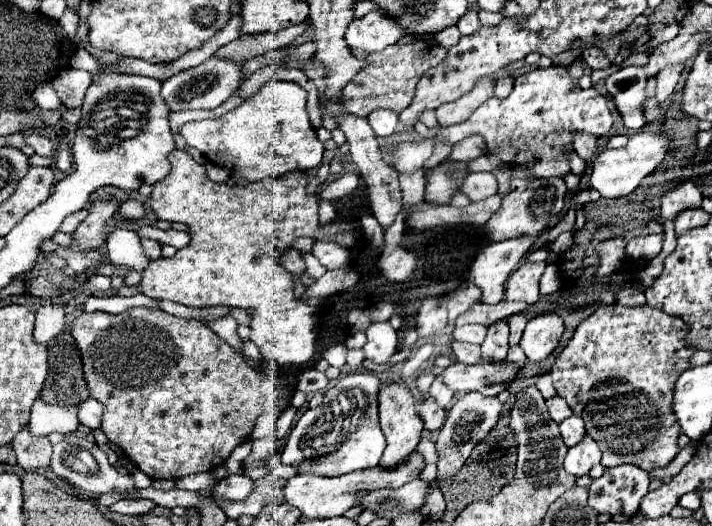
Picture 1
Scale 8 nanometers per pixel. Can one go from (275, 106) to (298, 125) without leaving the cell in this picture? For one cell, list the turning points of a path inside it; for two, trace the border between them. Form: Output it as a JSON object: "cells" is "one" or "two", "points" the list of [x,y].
{"cells":"one","points":[[283,106]]}

